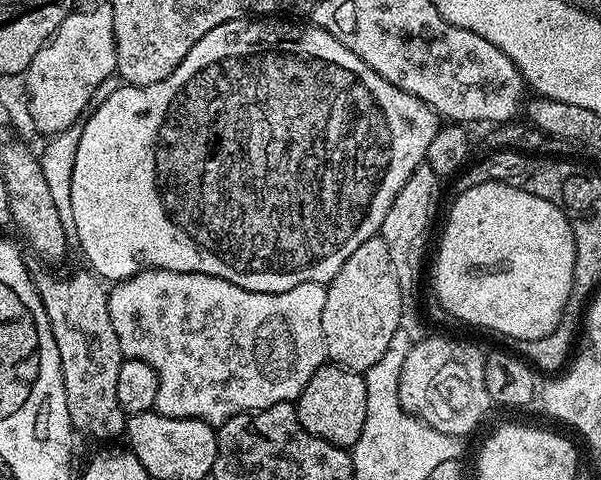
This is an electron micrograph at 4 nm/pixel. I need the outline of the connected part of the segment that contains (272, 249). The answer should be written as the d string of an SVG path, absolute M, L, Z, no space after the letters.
M244 16L229 20L225 24L217 24L217 28L213 28L213 32L205 32L205 36L201 36L201 40L197 40L197 44L193 44L193 48L189 48L189 56L185 56L185 60L181 60L178 68L165 80L148 86L123 84L119 90L113 92L104 102L98 103L86 115L85 121L82 123L81 144L77 144L77 160L73 160L73 180L71 181L73 189L71 189L69 200L73 203L73 221L77 223L78 249L83 249L83 254L87 257L88 262L86 265L100 279L114 284L123 282L125 279L133 277L134 274L139 274L142 270L193 272L217 276L221 280L229 280L249 292L276 294L277 292L285 292L289 288L297 288L297 284L305 284L306 282L330 283L333 275L341 268L341 264L345 264L345 260L349 260L349 256L353 256L353 251L356 248L361 248L361 244L365 244L365 240L379 234L381 224L385 220L385 212L389 212L397 192L401 192L401 188L405 188L405 180L409 180L411 173L419 166L424 165L427 149L429 144L433 144L433 136L440 128L441 119L432 106L425 104L417 96L389 84L389 80L377 76L377 72L373 72L373 68L369 68L365 64L365 60L361 60L356 54L349 52L349 48L345 48L345 44L341 44L332 34L325 32L320 26L307 24L307 27L302 30L301 27L294 26L291 22L294 21L264 20L259 16Z

